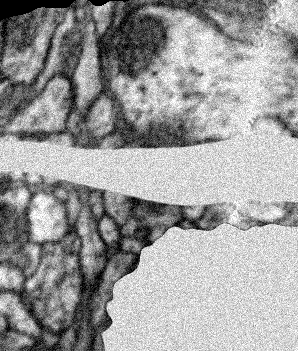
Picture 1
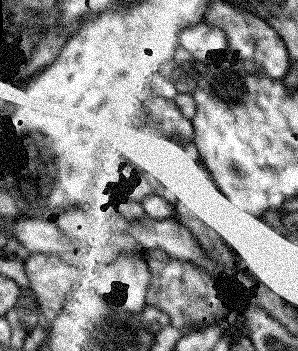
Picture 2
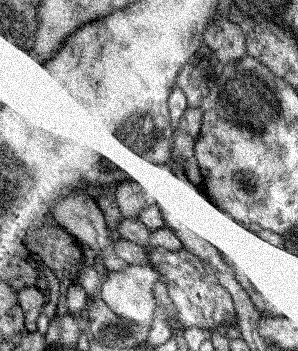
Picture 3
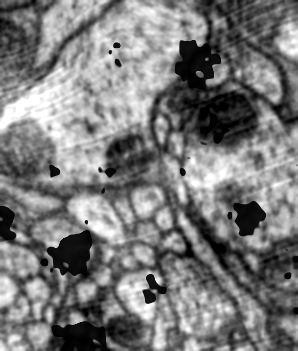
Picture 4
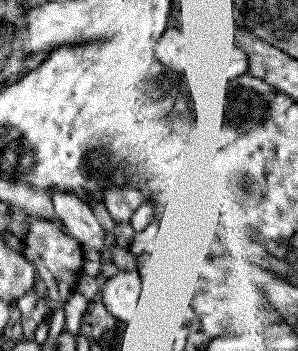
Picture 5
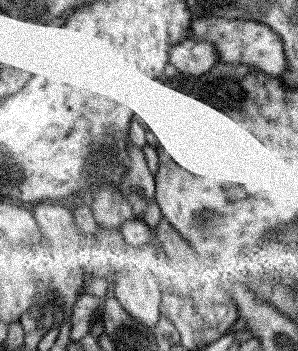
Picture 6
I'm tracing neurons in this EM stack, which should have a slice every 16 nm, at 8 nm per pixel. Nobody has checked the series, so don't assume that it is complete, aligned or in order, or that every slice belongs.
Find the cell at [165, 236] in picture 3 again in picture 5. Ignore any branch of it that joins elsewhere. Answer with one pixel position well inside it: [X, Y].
[150, 239]

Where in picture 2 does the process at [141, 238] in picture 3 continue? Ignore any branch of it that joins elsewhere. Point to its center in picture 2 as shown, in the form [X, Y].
[129, 211]

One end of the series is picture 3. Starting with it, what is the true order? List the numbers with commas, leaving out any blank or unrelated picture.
3, 4, 5, 6, 1, 2

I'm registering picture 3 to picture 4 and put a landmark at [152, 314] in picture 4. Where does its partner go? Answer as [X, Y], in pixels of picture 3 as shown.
[148, 309]

